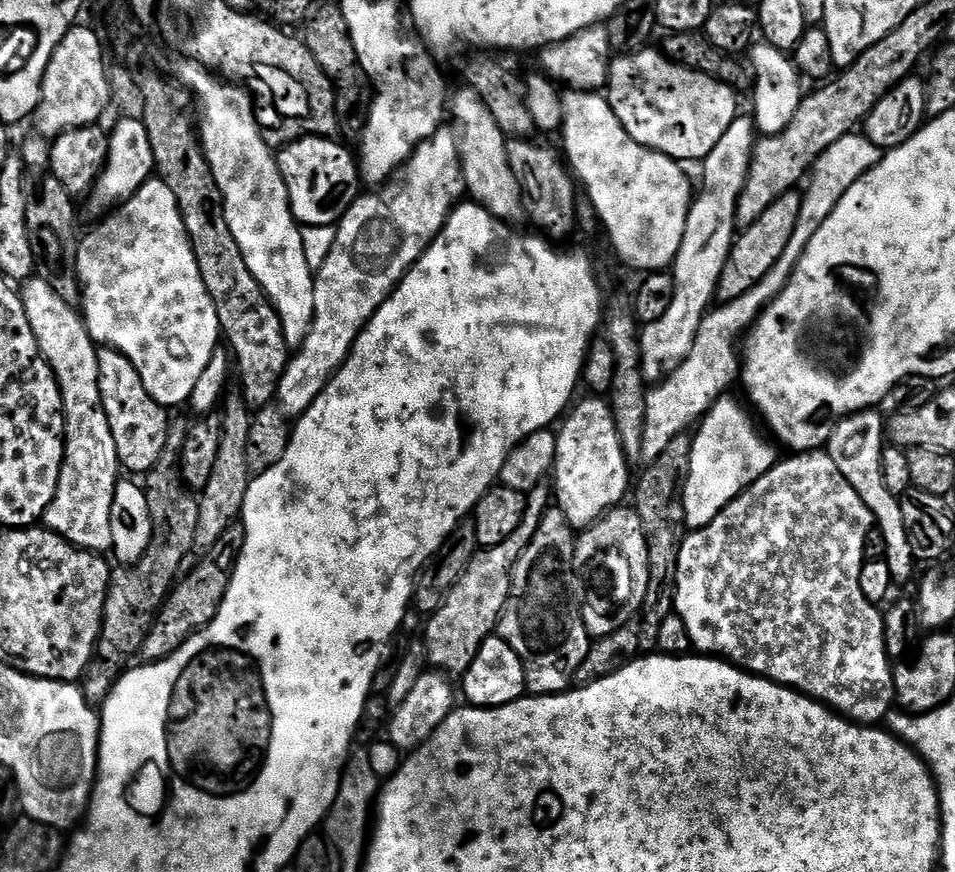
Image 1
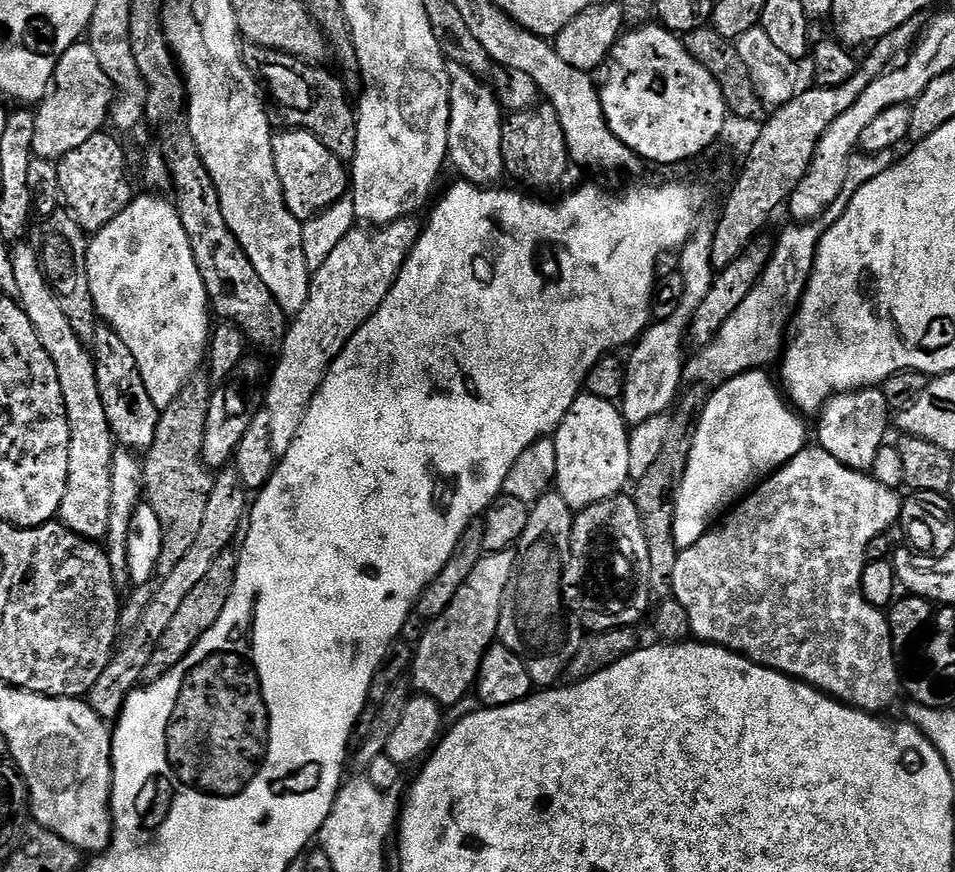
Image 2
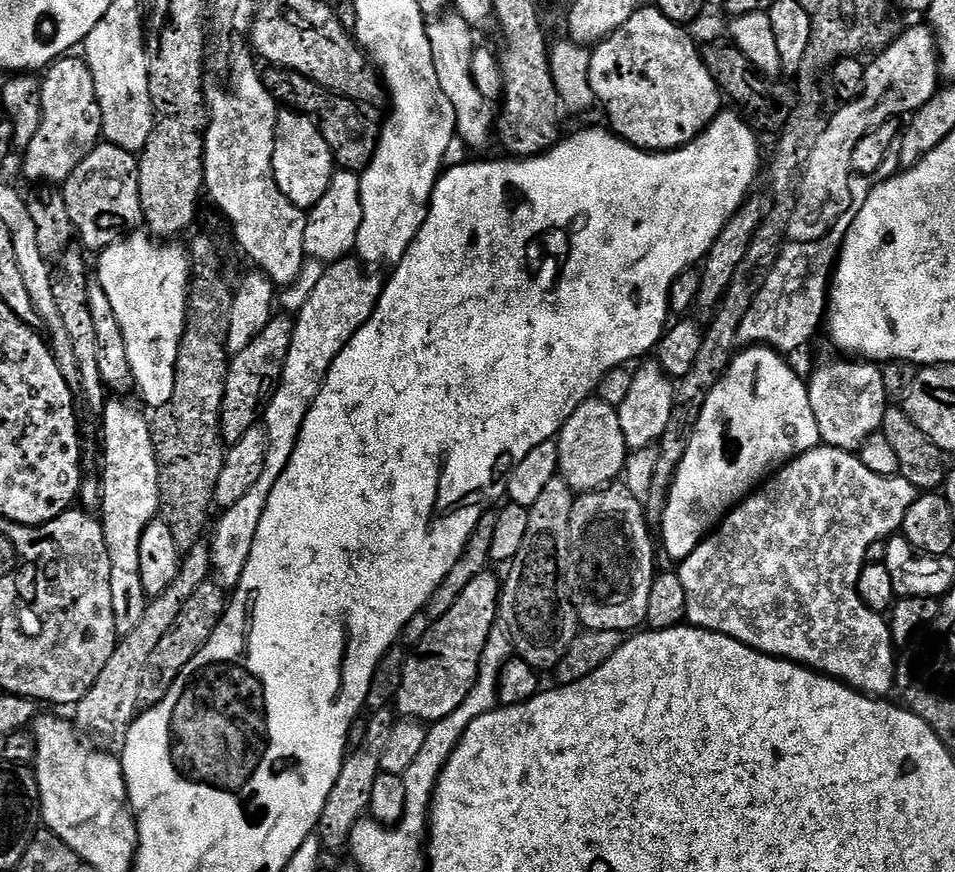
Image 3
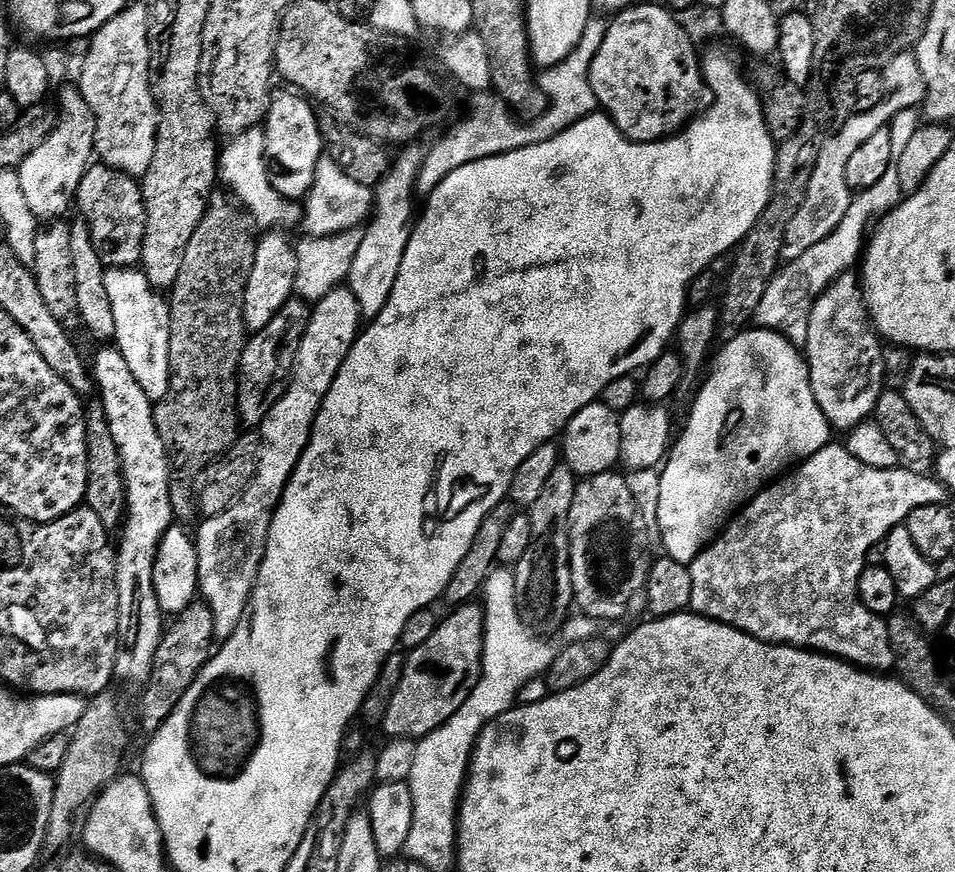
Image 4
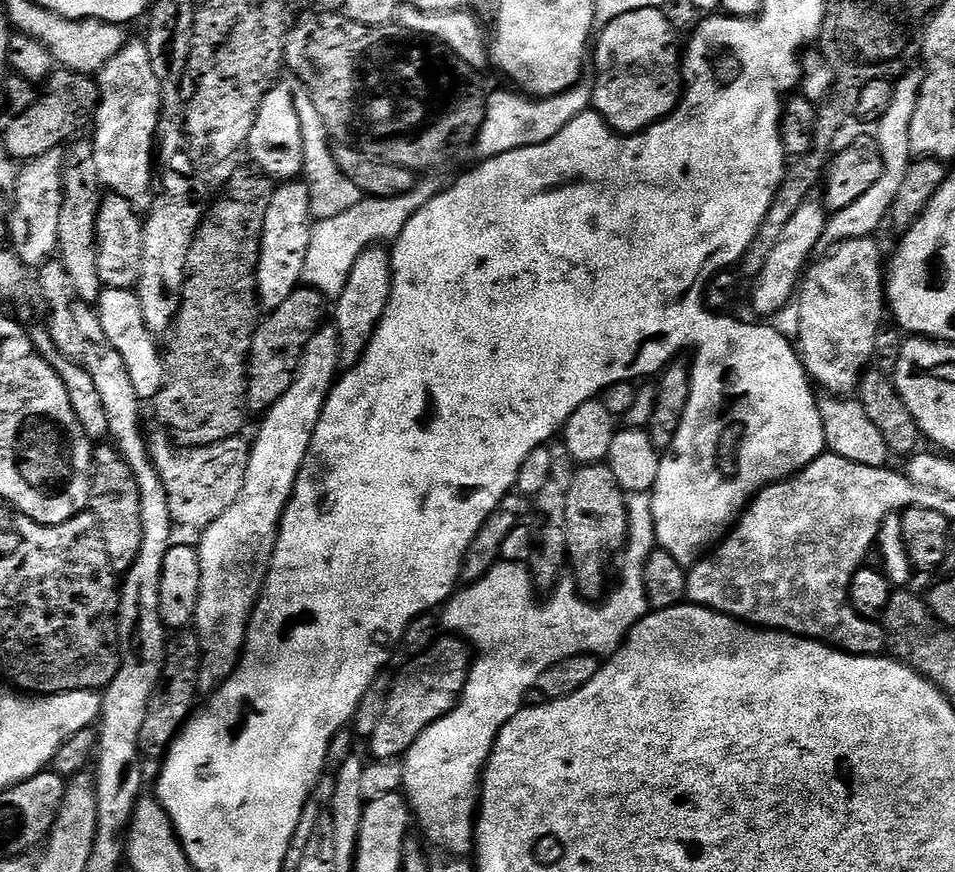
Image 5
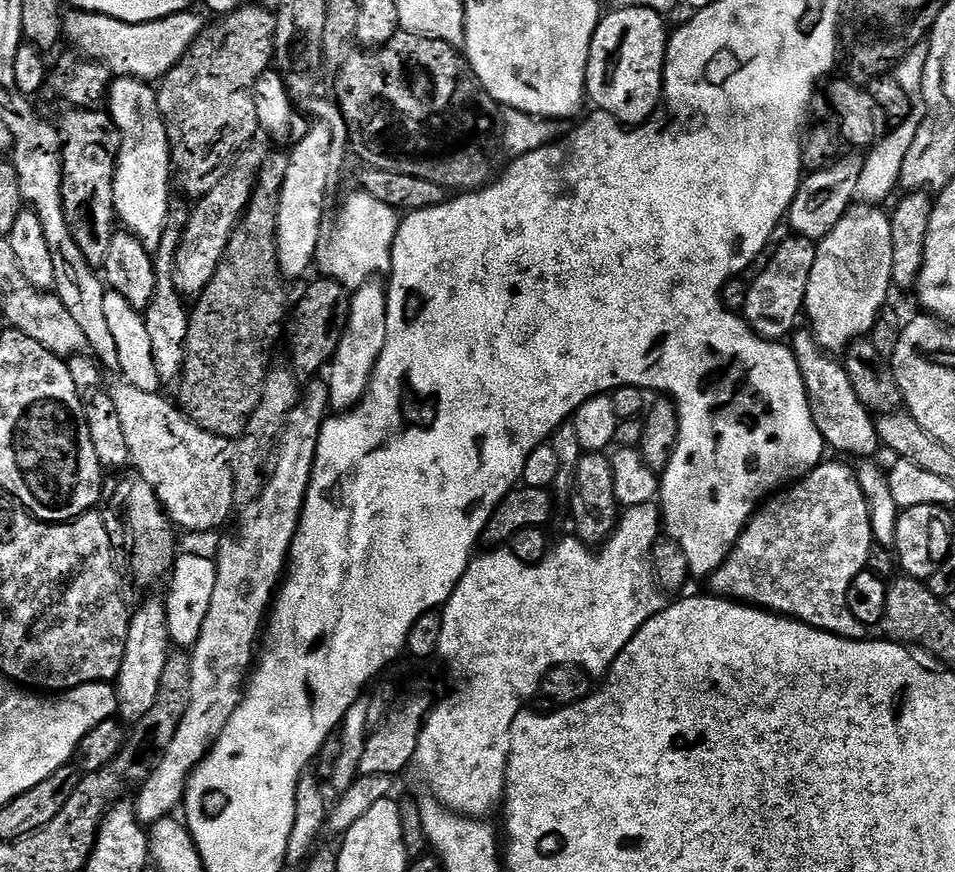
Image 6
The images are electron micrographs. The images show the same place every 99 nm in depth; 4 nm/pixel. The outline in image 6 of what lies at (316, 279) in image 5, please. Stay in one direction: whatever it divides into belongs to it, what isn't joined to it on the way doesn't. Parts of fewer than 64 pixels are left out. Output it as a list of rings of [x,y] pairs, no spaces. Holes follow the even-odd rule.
[[[356,190],[356,193],[345,202],[336,216],[336,225],[332,233],[327,233],[326,243],[322,248],[323,275],[329,280],[336,280],[349,290],[361,288],[369,283],[379,272],[392,271],[392,247],[400,229],[401,213],[378,202],[369,192]]]

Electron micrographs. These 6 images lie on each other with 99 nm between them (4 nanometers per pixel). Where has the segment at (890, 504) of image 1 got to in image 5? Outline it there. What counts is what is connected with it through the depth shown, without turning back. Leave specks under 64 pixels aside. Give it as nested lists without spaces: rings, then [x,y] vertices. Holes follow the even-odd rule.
[[[872,236],[846,240],[829,252],[832,252],[829,256],[821,255],[807,269],[806,279],[798,294],[800,309],[798,351],[809,377],[819,387],[821,384],[825,388],[823,390],[825,393],[848,398],[859,389],[861,377],[869,371],[876,355],[876,335],[886,324],[886,256],[884,260],[884,252],[880,249],[879,242]]]

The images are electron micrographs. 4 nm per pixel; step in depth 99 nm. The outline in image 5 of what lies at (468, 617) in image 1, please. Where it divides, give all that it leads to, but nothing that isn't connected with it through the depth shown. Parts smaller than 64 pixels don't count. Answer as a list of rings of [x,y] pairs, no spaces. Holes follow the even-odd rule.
[[[455,634],[441,635],[424,653],[411,657],[412,665],[405,672],[395,673],[384,712],[380,716],[378,726],[374,726],[374,734],[370,737],[373,752],[371,755],[378,760],[400,760],[404,753],[410,750],[410,746],[418,742],[422,730],[434,726],[434,722],[438,722],[458,703],[468,681],[468,675],[472,673],[473,659],[471,647]]]

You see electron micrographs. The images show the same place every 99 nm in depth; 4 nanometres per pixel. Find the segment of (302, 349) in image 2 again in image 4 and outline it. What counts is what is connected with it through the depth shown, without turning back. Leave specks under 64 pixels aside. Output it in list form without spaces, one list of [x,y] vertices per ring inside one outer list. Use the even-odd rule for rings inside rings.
[[[346,286],[330,290],[326,298],[311,305],[310,322],[298,346],[292,367],[292,381],[286,394],[266,414],[258,429],[260,454],[256,457],[256,472],[244,493],[222,514],[199,521],[200,529],[194,532],[198,554],[199,595],[208,604],[216,640],[223,642],[234,634],[238,622],[248,605],[256,585],[258,570],[266,554],[268,531],[282,494],[312,437],[312,427],[318,410],[338,374],[346,354],[354,346],[362,331],[362,313],[354,294]]]

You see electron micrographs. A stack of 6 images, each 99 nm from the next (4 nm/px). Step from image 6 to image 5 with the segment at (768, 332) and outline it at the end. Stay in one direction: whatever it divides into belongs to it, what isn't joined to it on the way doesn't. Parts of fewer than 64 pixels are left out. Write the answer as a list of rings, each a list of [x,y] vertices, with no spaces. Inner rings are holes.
[[[805,202],[794,214],[794,218],[790,218],[790,222],[786,222],[786,226],[782,230],[782,238],[778,238],[774,250],[770,252],[766,266],[762,268],[755,281],[757,284],[756,289],[752,292],[752,308],[760,315],[757,317],[771,318],[793,303],[794,297],[801,287],[802,277],[805,275],[810,261],[817,255],[816,247],[821,247],[830,216],[823,203],[820,203],[821,205],[812,203]]]

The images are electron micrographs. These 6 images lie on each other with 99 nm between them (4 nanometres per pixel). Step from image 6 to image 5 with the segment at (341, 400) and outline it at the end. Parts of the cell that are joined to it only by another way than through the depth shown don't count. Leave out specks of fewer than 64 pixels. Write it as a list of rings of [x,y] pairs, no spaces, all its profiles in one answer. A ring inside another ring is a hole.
[[[377,246],[375,248],[368,248],[367,251],[362,253],[361,256],[359,256],[354,264],[354,270],[352,273],[348,276],[348,281],[346,282],[346,286],[342,290],[342,294],[338,298],[338,303],[340,304],[337,306],[335,305],[334,308],[334,316],[336,312],[336,321],[334,321],[335,327],[337,328],[337,331],[340,333],[340,358],[341,361],[345,365],[352,366],[355,365],[356,362],[360,359],[361,356],[363,356],[364,352],[368,349],[368,344],[372,341],[372,336],[376,333],[376,327],[380,324],[380,319],[383,318],[384,312],[388,308],[388,299],[390,298],[390,294],[392,293],[392,257],[390,255],[389,249],[384,246]]]

